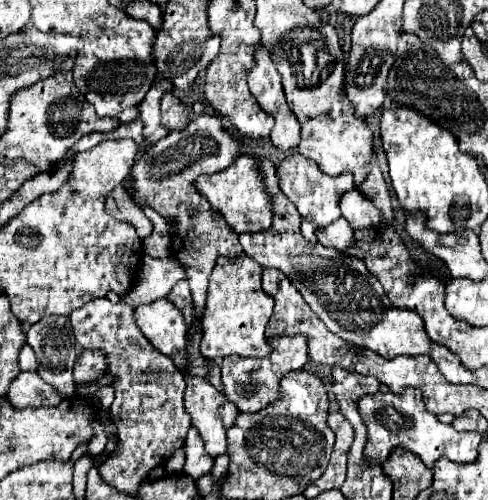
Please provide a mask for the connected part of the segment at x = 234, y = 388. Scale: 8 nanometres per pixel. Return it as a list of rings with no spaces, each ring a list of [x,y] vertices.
[[[303,334],[273,338],[271,346],[273,346],[273,352],[267,358],[227,356],[221,362],[223,394],[227,396],[227,400],[231,400],[239,408],[239,412],[253,414],[277,402],[281,398],[281,392],[279,392],[281,378],[293,370],[301,370],[307,362],[307,338]]]

